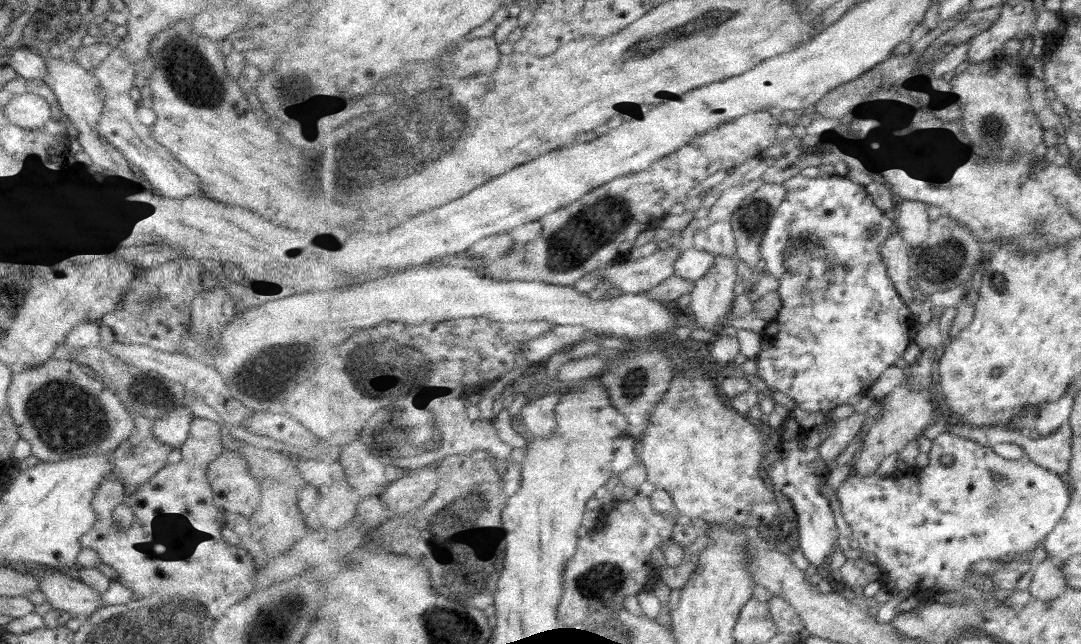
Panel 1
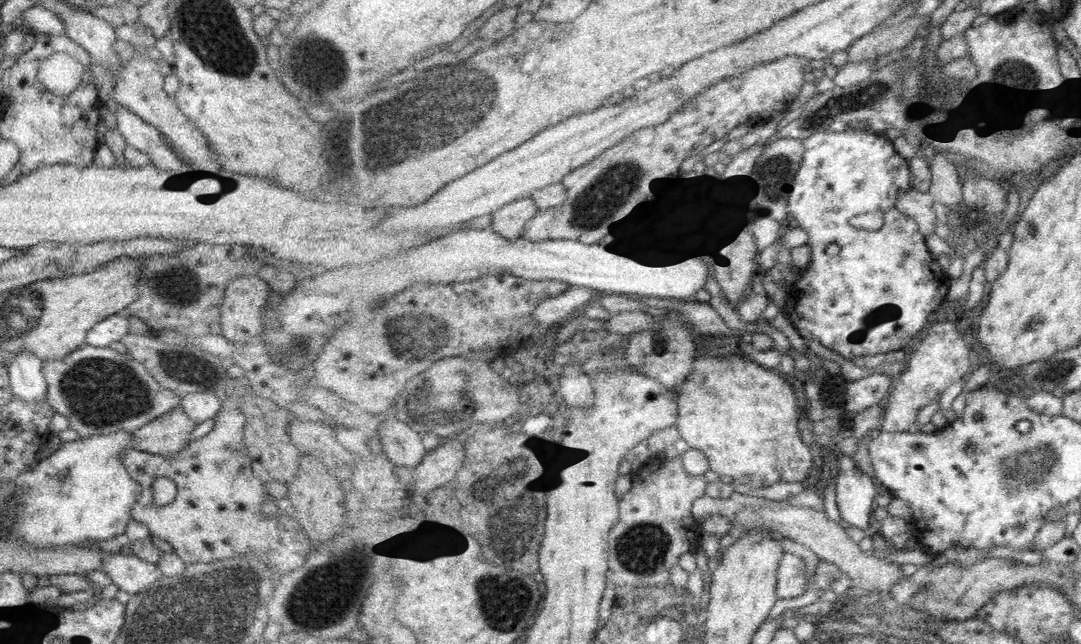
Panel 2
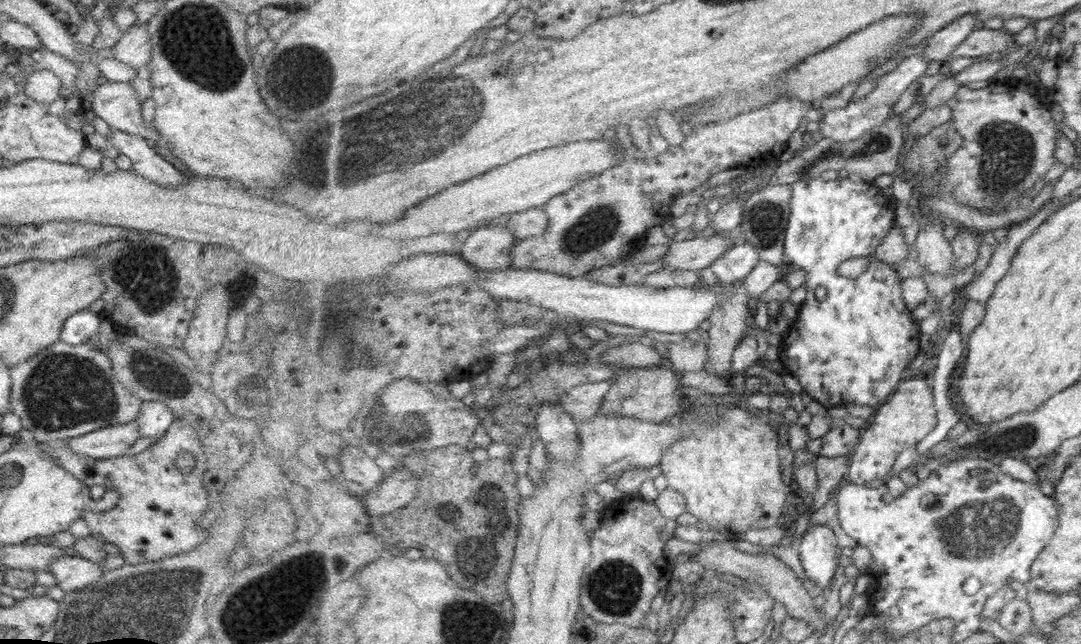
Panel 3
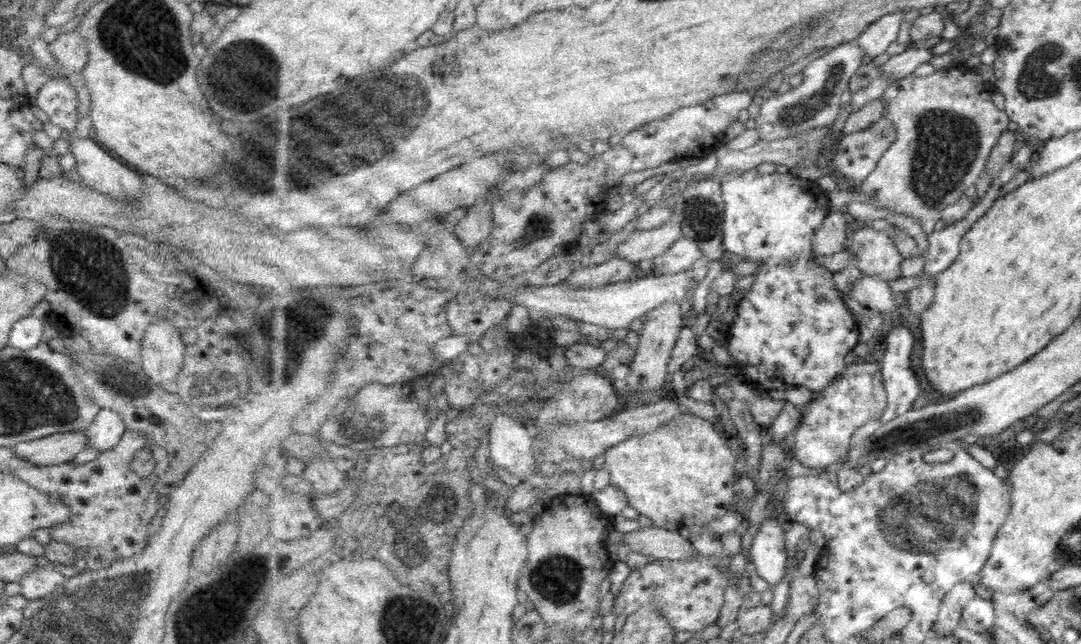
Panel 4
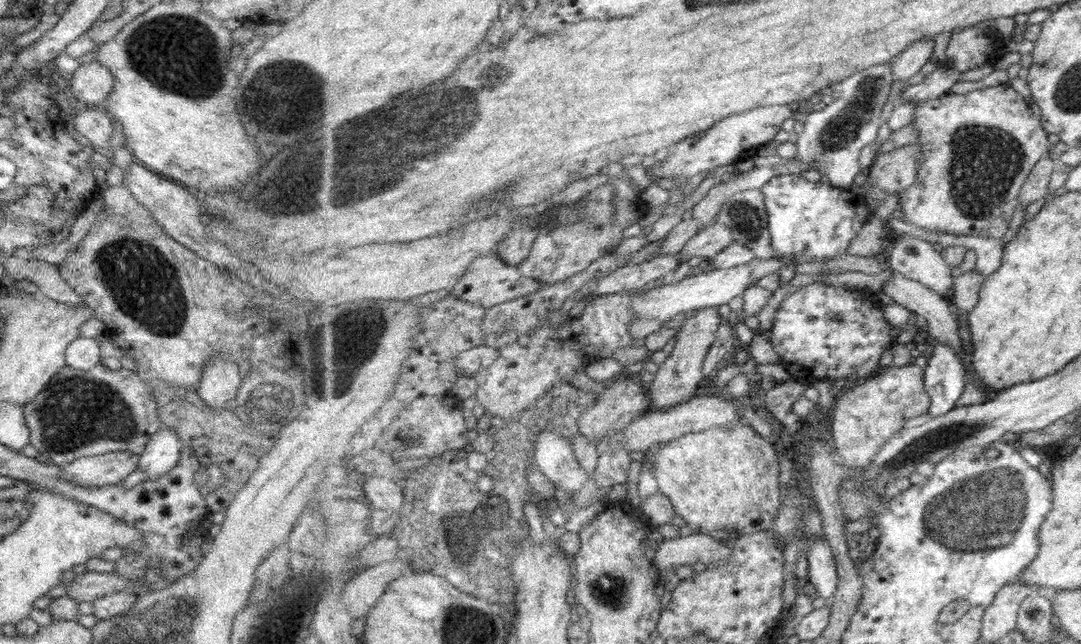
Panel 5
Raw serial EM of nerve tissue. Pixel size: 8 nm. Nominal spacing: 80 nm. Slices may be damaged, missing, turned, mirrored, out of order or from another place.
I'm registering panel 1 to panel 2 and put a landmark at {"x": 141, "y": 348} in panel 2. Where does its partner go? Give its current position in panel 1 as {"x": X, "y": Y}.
{"x": 110, "y": 369}

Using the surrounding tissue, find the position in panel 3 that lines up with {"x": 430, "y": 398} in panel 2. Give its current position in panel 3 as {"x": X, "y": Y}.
{"x": 383, "y": 417}

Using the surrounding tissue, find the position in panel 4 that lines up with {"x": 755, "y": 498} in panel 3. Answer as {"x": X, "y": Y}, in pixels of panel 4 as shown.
{"x": 696, "y": 489}

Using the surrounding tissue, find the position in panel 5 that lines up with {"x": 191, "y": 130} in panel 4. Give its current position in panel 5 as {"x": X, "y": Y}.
{"x": 234, "y": 149}

